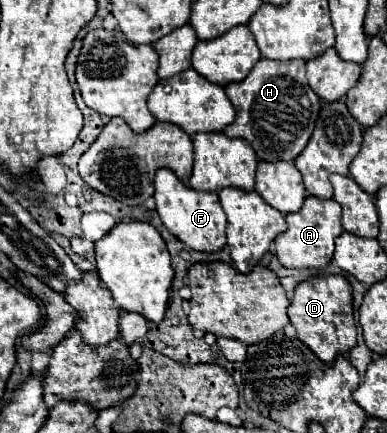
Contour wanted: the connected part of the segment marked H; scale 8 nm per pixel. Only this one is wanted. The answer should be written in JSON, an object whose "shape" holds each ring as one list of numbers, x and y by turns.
{"shape":[[261,58,247,78,227,84,225,92,237,110,235,122,223,130,229,138,245,138,259,160,295,160,301,154,321,108,321,98,307,82,305,60,275,62]]}

